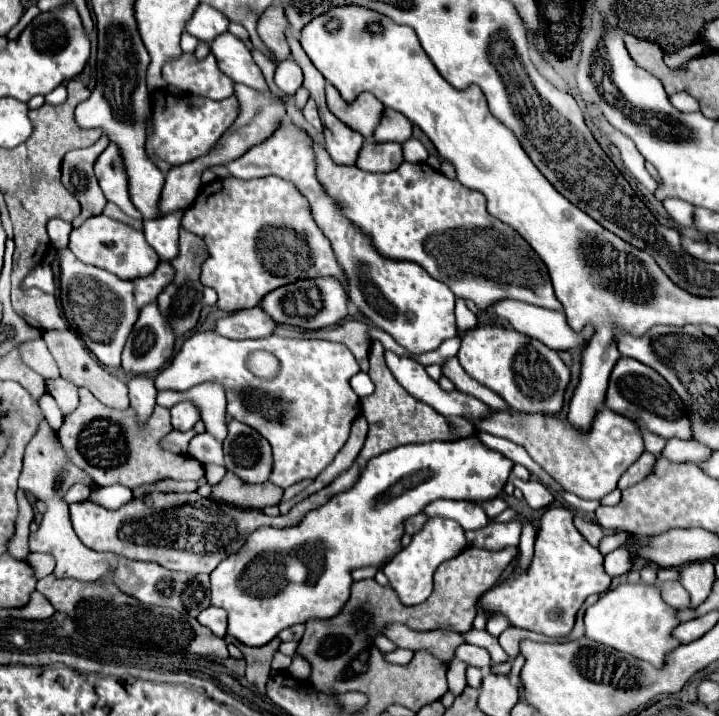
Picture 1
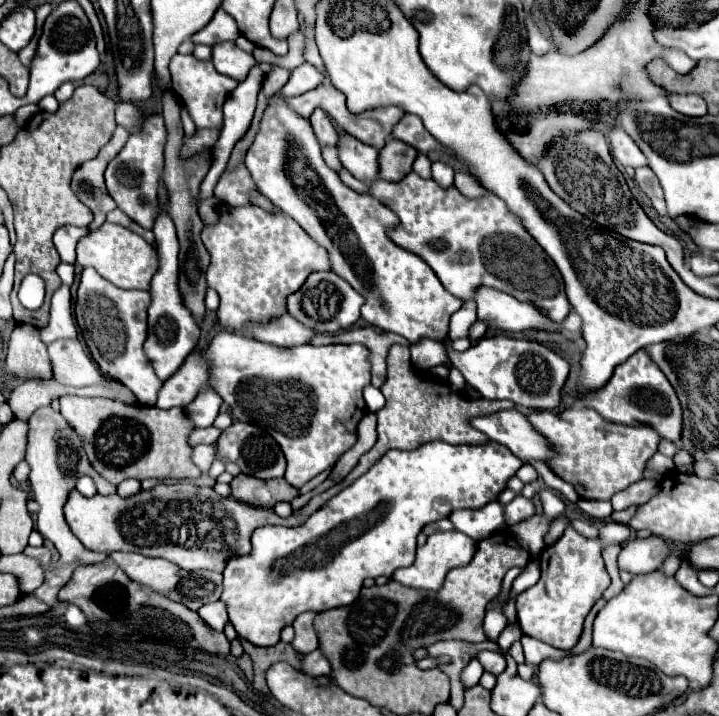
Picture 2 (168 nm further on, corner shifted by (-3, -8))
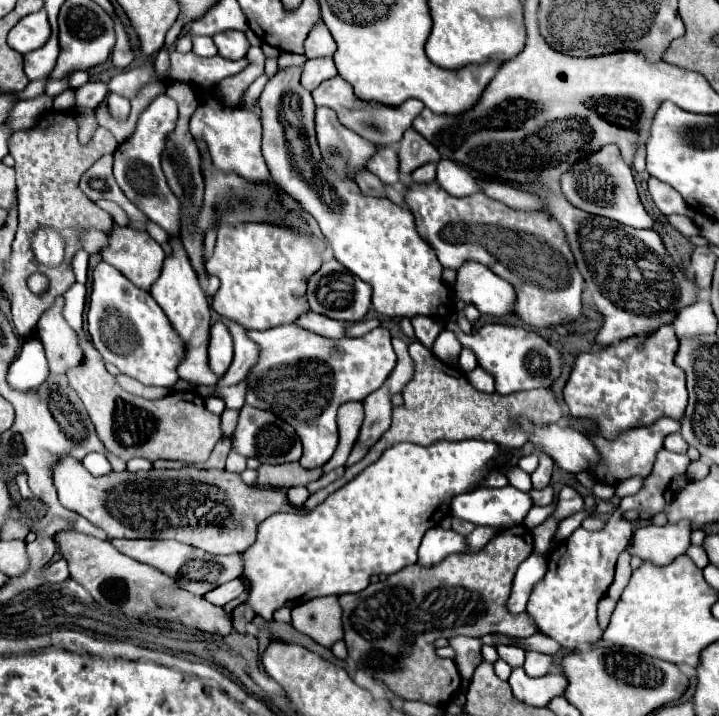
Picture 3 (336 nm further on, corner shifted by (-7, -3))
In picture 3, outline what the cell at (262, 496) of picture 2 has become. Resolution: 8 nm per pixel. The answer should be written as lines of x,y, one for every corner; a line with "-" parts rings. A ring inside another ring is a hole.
298,461
294,463
284,463
284,465
260,465
258,469
258,485
260,487
284,487
284,489
290,489
290,487
298,487
298,485
308,485
310,481
316,481
318,477
322,475
322,467
318,469
304,469
300,467

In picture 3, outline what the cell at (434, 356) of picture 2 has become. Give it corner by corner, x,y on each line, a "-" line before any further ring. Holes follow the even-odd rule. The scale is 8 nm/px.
418,315
412,319
412,325
414,325
414,331
416,331
416,337
420,343
424,343
428,349
432,347
432,343
436,341
436,337
440,335
442,331
442,321
436,321
436,319
428,319
424,315

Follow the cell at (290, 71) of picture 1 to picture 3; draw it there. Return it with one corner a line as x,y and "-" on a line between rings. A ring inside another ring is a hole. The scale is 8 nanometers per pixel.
322,57
322,59
308,59
304,63
304,73
302,73
302,85
314,91
322,81
336,77
336,65
332,57

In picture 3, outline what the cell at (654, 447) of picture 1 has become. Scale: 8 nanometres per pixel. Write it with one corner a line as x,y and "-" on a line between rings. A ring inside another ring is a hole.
680,433
668,435
666,441
664,441
664,447
666,447
668,451
676,451
676,453
686,453
686,451
688,451
688,443
684,441
684,437
682,437

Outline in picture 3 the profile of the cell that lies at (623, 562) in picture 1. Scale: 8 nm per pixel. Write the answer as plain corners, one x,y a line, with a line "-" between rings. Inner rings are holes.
688,521
668,523
668,525
646,525
634,533
634,541
628,547
632,555
638,555
642,561
652,561
656,565
668,565
678,555
686,553
690,547
692,525

